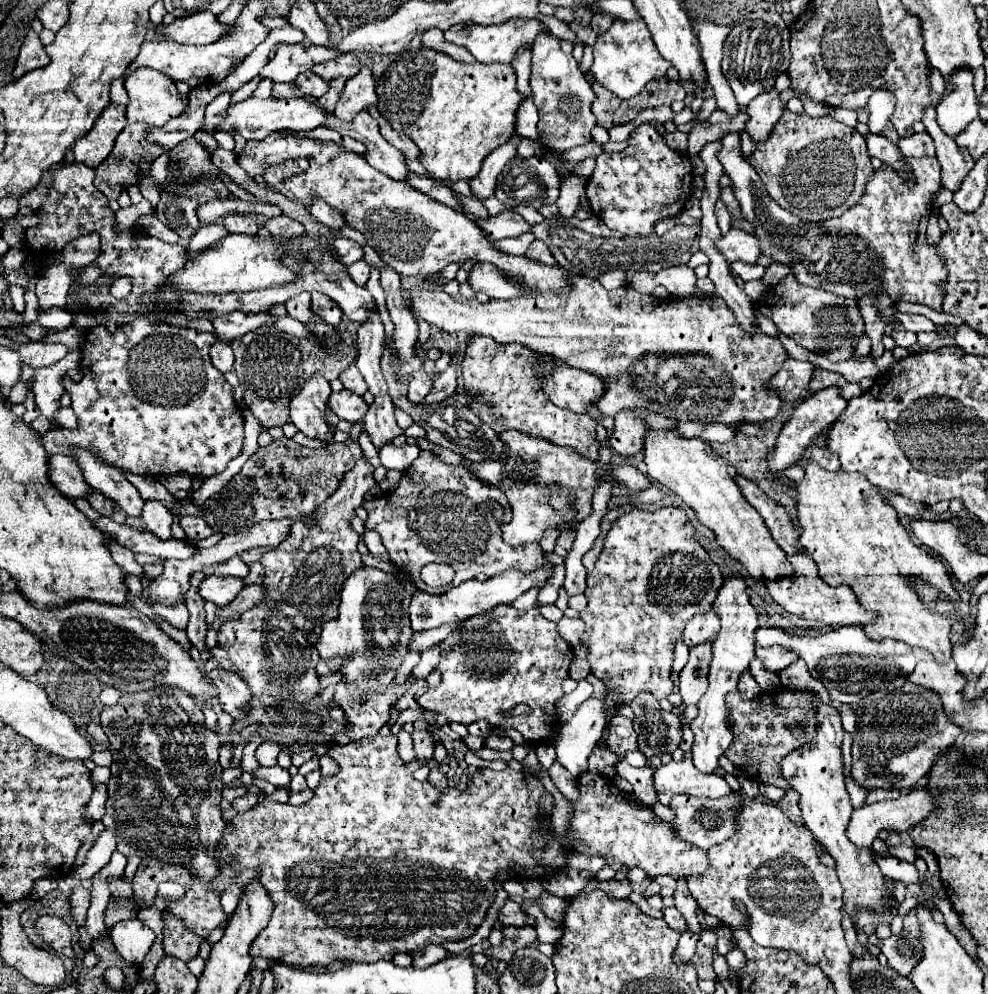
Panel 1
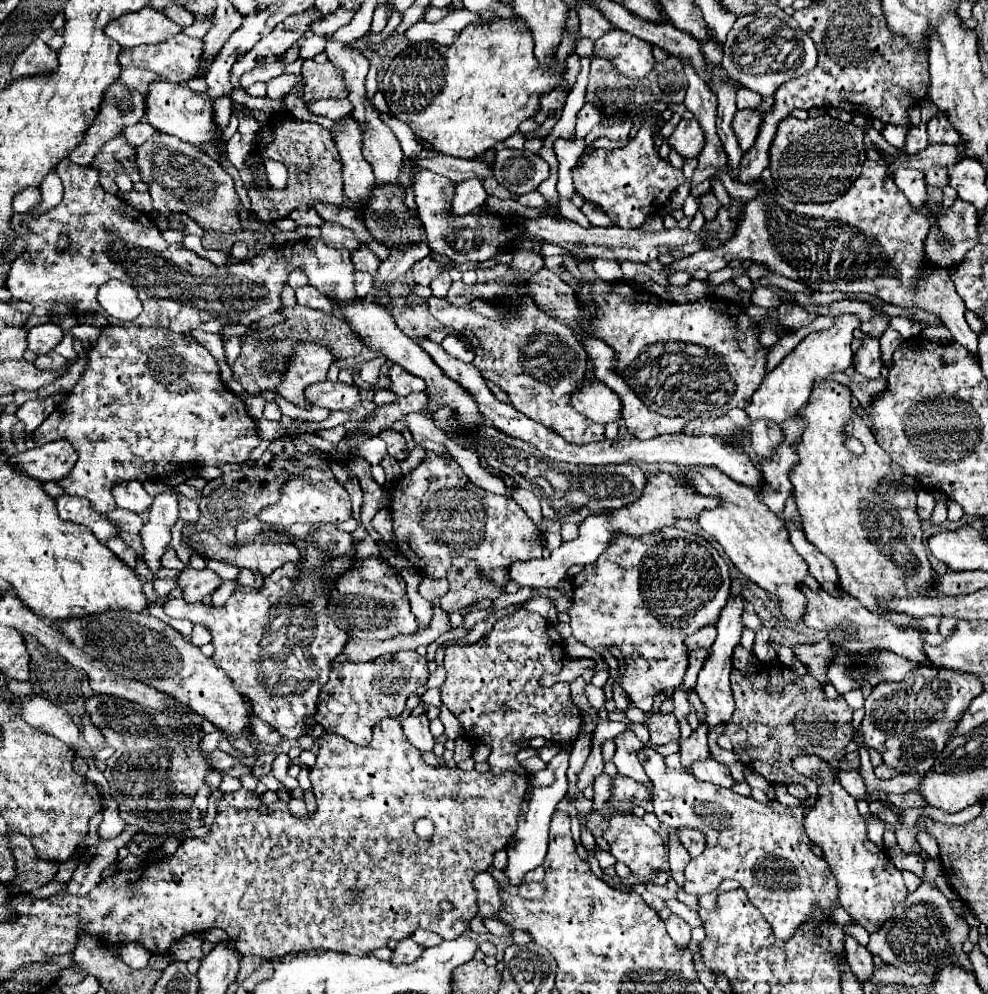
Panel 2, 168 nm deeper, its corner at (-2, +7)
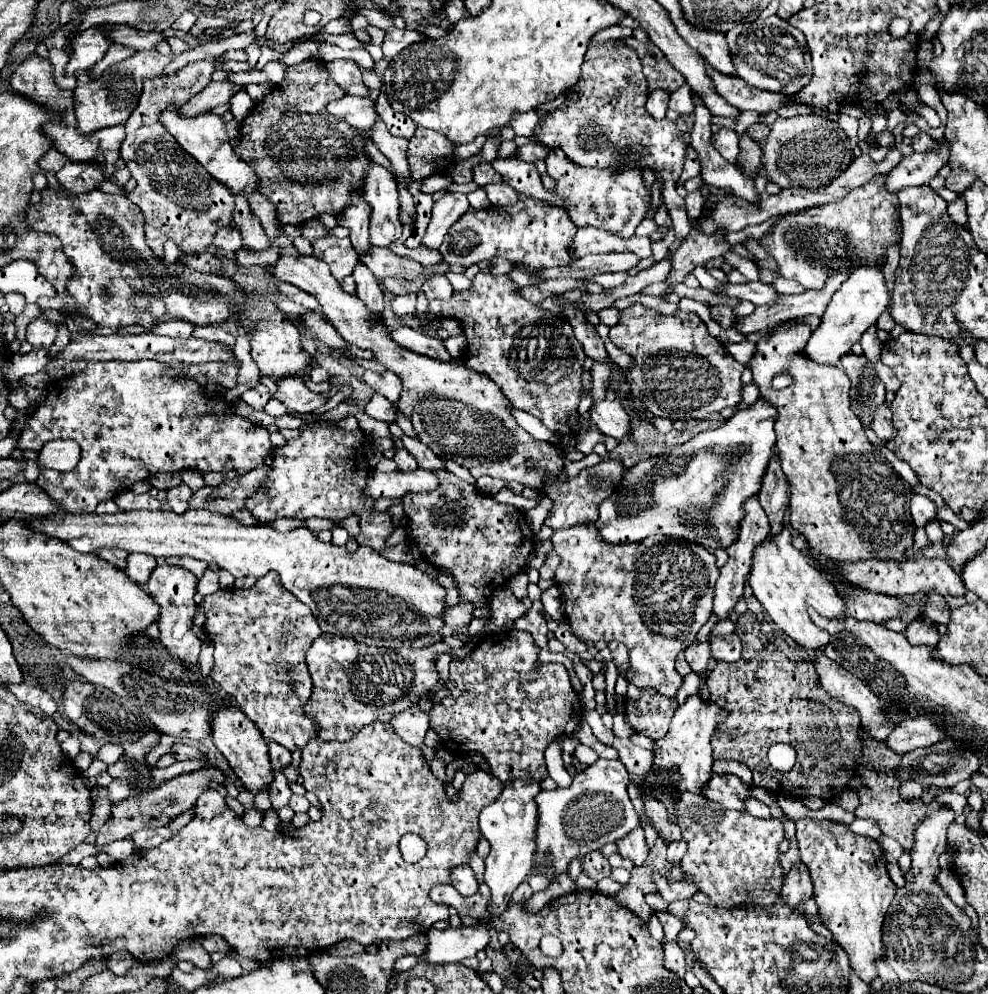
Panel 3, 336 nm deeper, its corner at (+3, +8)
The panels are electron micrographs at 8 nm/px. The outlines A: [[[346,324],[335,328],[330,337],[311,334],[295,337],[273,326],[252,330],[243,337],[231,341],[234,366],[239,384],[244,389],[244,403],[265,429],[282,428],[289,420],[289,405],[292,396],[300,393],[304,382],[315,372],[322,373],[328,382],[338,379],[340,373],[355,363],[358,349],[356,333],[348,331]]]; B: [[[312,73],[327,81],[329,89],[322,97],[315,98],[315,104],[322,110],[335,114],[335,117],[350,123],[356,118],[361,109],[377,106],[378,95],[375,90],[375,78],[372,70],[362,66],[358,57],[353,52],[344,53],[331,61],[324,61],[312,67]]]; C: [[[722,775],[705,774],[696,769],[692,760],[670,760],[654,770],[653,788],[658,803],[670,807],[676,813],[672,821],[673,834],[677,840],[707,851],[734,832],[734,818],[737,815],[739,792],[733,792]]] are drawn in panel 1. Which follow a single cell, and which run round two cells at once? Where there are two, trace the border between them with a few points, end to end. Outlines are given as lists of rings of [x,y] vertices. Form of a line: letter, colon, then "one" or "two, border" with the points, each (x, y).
A: one
B: two, border (363, 66), (346, 82), (339, 93), (332, 112)
C: two, border (732, 792), (719, 797), (675, 795), (671, 799), (669, 806)

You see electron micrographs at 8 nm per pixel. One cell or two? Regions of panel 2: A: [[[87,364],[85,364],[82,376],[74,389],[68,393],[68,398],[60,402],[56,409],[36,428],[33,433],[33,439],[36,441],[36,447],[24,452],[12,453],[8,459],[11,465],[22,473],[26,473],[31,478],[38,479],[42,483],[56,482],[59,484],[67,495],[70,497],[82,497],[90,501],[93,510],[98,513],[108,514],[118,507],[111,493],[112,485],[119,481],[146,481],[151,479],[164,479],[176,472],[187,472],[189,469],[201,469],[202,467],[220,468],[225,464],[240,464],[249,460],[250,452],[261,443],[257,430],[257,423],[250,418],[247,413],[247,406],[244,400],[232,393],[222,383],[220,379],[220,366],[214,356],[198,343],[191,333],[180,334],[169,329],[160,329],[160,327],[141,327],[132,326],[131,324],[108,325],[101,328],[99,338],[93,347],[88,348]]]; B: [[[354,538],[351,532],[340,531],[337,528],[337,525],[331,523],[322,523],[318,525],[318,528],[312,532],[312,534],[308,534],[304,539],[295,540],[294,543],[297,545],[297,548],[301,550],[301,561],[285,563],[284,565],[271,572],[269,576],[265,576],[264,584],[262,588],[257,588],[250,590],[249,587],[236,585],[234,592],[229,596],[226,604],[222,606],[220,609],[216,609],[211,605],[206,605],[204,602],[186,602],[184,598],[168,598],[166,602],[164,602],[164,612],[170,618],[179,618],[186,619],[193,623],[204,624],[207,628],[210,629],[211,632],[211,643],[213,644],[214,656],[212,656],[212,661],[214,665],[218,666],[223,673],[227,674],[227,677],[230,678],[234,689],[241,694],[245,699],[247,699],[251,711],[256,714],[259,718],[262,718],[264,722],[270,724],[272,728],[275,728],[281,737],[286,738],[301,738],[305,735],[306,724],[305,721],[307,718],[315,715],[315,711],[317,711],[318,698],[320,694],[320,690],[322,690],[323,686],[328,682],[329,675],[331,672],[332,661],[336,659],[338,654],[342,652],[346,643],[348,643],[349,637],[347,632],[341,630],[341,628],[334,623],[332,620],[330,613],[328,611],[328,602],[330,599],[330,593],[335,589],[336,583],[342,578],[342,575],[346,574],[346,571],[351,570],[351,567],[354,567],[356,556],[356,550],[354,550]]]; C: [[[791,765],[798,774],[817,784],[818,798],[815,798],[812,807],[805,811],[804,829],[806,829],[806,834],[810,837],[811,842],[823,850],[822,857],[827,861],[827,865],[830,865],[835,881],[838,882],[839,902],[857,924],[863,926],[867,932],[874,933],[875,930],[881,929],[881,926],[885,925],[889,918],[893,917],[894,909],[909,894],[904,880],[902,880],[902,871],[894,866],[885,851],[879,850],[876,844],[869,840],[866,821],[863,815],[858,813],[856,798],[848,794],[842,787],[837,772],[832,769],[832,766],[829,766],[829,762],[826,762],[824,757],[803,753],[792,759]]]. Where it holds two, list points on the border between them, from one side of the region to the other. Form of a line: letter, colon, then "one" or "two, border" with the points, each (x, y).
A: two, border (36, 446), (49, 441), (64, 439), (73, 448), (76, 454), (76, 461), (57, 483)
B: one
C: one

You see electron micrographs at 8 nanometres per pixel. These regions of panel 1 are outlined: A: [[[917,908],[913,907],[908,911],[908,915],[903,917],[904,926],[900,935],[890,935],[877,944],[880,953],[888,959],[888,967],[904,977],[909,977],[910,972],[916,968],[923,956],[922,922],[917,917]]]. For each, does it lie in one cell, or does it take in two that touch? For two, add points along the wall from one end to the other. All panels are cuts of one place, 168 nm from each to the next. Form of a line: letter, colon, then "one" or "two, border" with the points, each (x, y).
A: one

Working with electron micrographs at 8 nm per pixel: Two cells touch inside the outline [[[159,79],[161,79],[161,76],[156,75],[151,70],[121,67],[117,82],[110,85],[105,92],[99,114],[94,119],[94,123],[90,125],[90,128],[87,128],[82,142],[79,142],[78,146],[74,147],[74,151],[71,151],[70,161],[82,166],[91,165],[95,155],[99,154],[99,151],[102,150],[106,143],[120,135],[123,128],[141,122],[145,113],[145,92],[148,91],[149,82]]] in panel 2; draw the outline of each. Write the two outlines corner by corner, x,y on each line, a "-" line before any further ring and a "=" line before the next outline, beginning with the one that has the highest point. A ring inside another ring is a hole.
121,67
120,75
117,78
119,83
123,86
129,87
131,91
137,91
137,93
145,93
148,91
149,82
161,79
161,76
151,70
144,70
135,67
=
118,81
110,85
105,92
104,99
102,99
98,116
96,116
90,128
87,128
82,142
79,142
78,146
74,147
74,151
71,151
69,156
70,161
82,166
91,165
95,155
99,154
99,151
102,150
102,147
106,145
106,143
120,135
123,128
134,126
134,124
141,122
144,113
145,93
131,91
129,87
123,86
123,84

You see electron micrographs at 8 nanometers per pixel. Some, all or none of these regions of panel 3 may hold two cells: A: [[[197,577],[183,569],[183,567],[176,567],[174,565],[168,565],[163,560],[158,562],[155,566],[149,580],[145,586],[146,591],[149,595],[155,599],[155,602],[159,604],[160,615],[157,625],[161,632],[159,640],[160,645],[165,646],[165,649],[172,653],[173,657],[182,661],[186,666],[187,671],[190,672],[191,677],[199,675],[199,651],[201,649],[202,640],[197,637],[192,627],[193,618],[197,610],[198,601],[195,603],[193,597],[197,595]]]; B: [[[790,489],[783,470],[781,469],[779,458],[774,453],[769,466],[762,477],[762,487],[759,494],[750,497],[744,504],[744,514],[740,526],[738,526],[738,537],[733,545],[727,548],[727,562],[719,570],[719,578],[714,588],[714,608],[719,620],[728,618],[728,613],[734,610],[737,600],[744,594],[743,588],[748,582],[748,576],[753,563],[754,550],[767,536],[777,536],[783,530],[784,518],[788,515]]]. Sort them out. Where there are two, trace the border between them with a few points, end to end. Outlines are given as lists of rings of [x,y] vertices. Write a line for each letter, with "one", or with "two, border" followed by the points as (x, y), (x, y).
A: one
B: two, border (756, 496), (768, 521), (769, 535)

